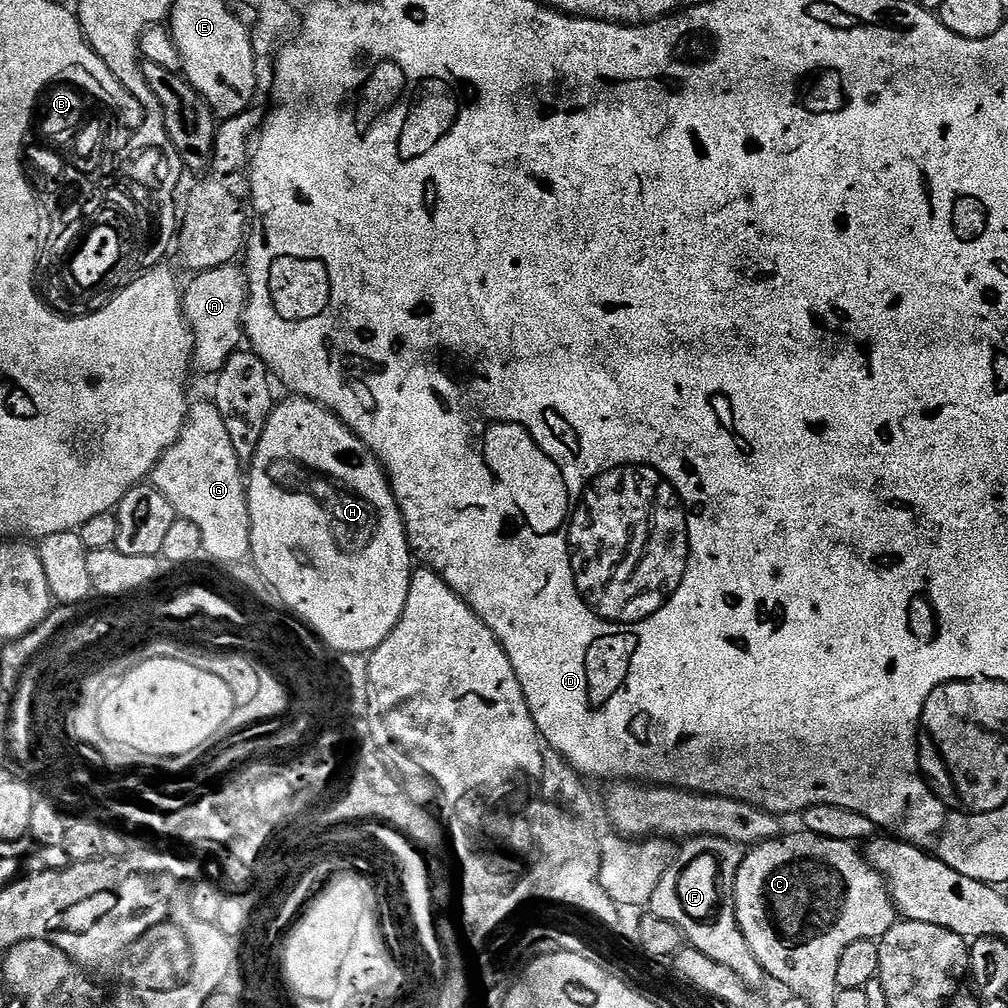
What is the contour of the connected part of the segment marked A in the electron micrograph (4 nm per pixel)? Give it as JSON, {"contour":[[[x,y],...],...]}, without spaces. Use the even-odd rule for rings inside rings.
{"contour":[[[235,263],[223,264],[193,275],[183,293],[184,315],[192,329],[194,368],[199,372],[218,374],[224,363],[245,343],[244,307],[248,305],[248,282]]]}

